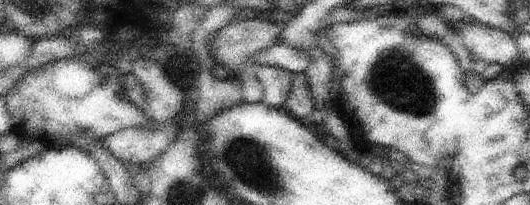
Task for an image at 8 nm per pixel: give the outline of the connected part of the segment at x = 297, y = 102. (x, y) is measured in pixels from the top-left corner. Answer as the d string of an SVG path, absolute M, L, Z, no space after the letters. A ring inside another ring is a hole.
M303 71L295 74L292 80L292 87L289 93L289 98L283 106L283 110L294 117L309 118L311 112L315 112L314 94L309 82L310 71Z

